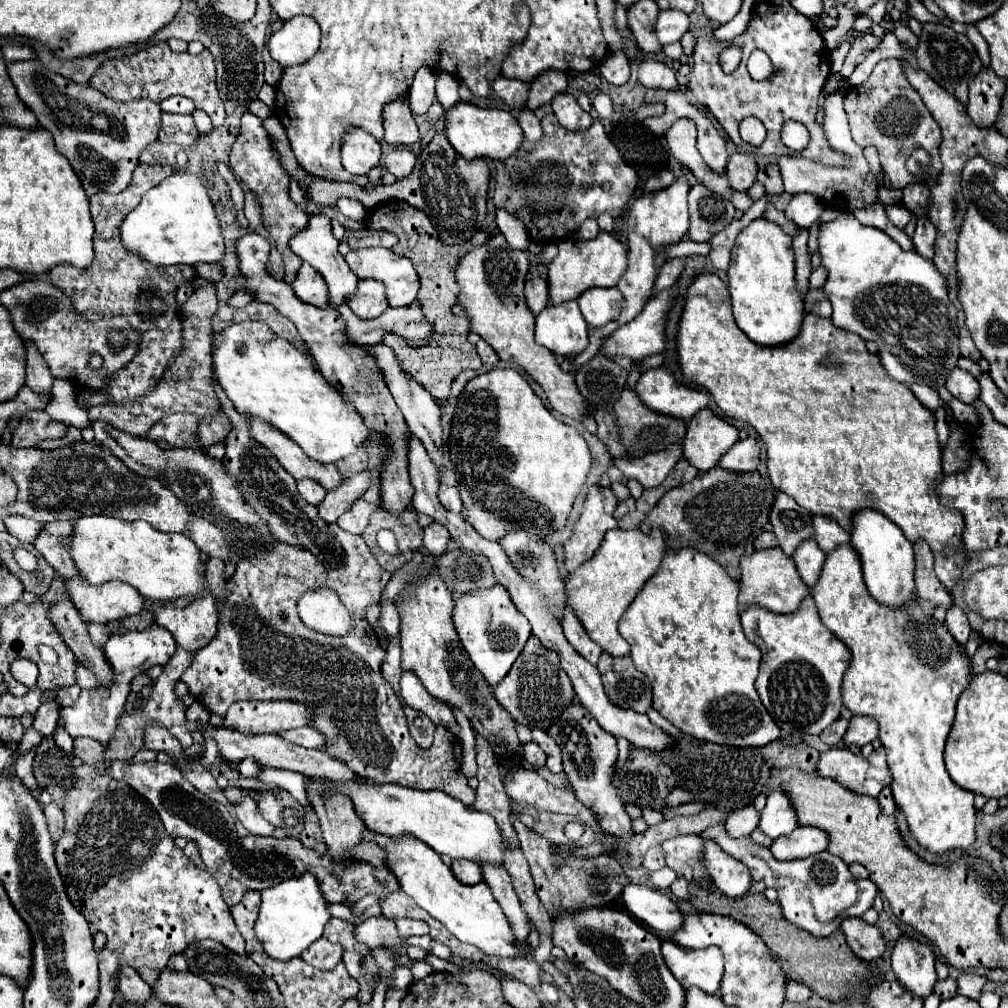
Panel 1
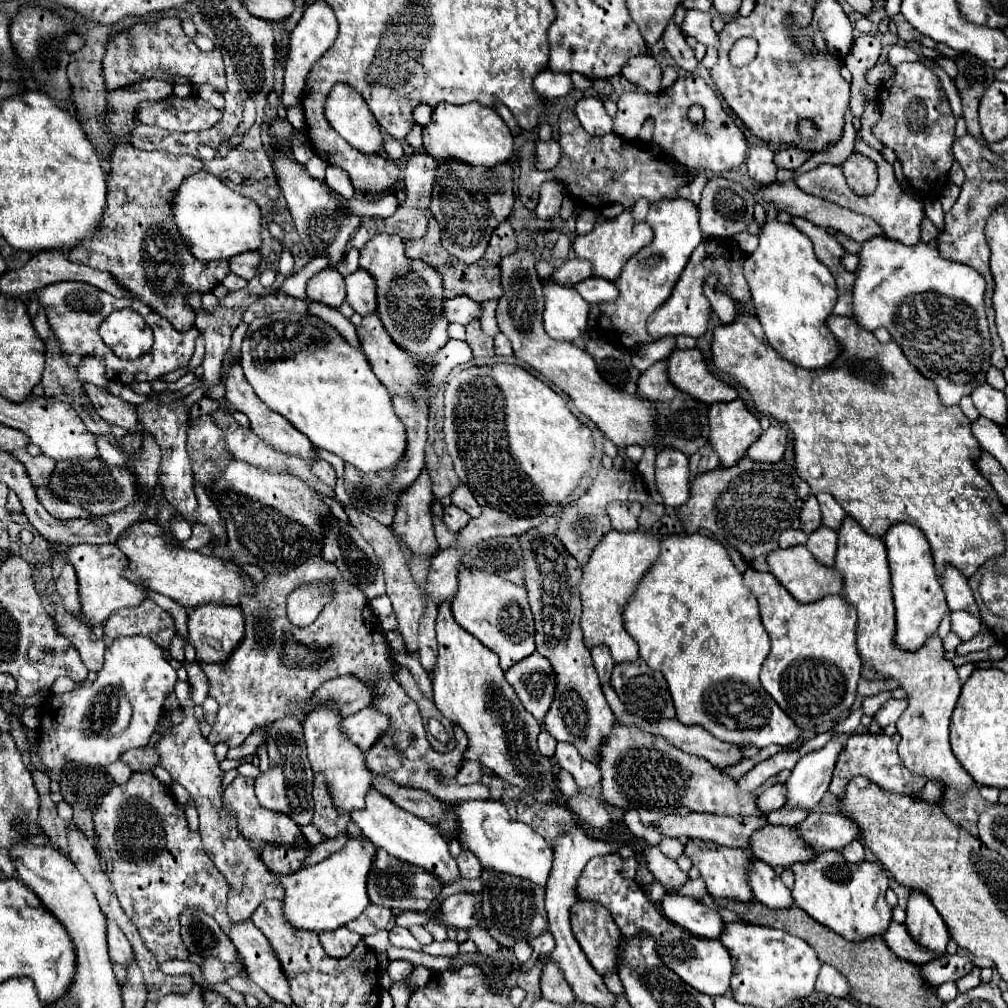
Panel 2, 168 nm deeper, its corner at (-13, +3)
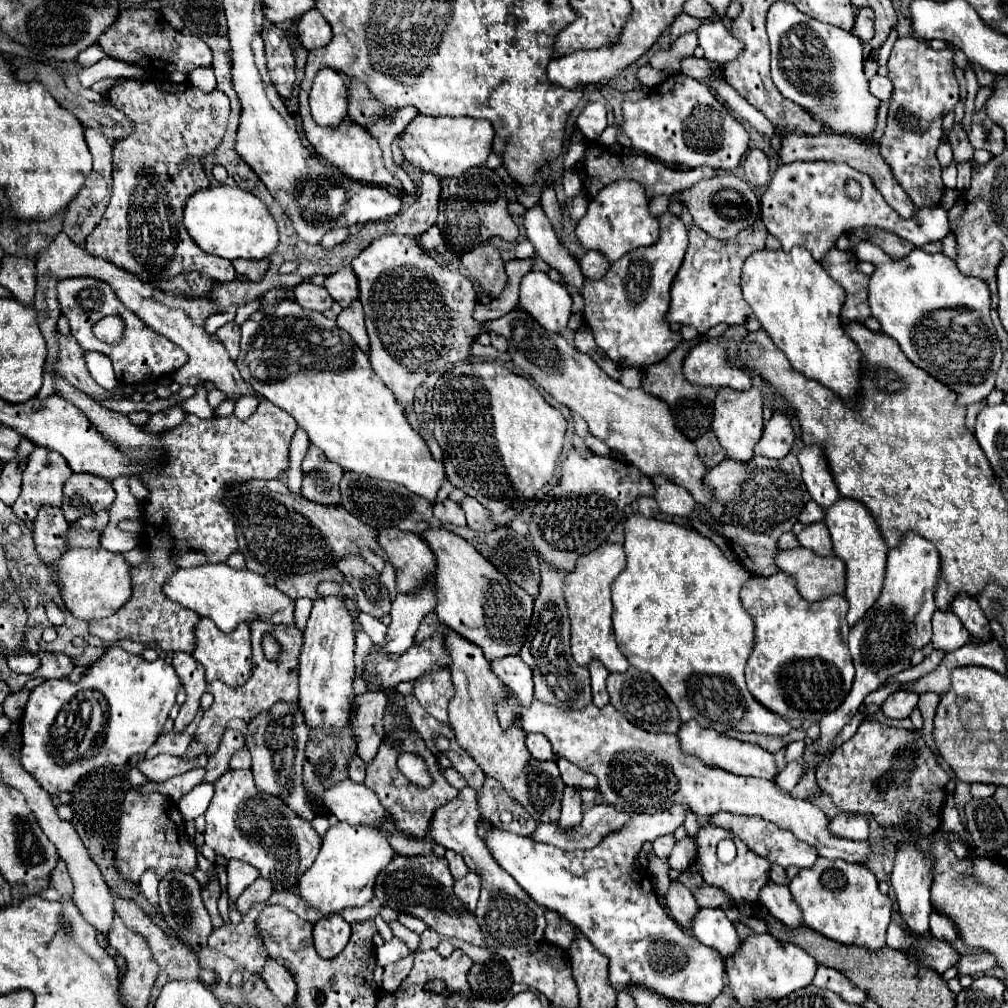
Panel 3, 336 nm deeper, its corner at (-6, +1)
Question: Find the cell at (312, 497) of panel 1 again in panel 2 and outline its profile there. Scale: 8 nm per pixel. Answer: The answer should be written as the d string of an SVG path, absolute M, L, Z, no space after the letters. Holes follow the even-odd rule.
M326 460L312 462L312 474L316 474L316 478L318 478L320 482L324 482L326 486L334 488L334 484L336 484L336 474L334 474L332 464L328 464Z

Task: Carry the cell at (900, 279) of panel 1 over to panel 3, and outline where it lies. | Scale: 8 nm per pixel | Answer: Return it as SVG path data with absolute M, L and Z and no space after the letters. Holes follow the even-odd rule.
M865 240L857 244L855 256L859 260L875 264L875 272L869 282L869 306L871 314L881 322L881 330L899 342L901 350L915 366L923 368L939 382L953 388L959 394L957 398L959 406L969 406L985 400L987 394L995 388L995 376L1003 356L989 314L991 294L987 284L977 278L963 276L957 270L957 264L949 260L945 254L927 254L921 248L915 248L907 258L893 262L881 248Z

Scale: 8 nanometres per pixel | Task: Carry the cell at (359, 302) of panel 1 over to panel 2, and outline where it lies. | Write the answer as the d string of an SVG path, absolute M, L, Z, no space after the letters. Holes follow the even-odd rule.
M358 268L354 274L346 276L346 300L358 314L376 312L376 282L372 274Z

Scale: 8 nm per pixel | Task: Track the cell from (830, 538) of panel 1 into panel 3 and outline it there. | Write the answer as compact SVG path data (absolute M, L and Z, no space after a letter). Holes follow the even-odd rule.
M805 446L797 458L801 462L803 482L811 498L817 500L821 508L829 508L831 504L835 504L839 498L839 490L829 472L829 464L825 464L825 456L821 456L821 448Z

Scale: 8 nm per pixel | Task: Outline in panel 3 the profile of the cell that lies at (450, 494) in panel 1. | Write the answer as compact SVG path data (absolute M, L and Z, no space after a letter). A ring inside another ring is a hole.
M465 498L463 502L461 502L461 506L463 506L463 510L465 510L465 516L467 516L467 524L469 524L469 528L473 528L473 530L479 530L479 532L495 532L499 526L497 524L493 524L493 520L491 520L491 516L489 516L489 510L481 504L481 502L477 502L477 500L473 500L473 498Z

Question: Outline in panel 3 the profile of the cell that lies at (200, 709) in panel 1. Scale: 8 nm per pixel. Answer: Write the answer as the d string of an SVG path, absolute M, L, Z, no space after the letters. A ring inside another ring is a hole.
M159 754L151 760L141 760L139 770L153 782L165 782L171 780L173 776L185 774L193 768L203 768L207 764L207 756L197 756L197 760L183 760L181 756L171 756L171 754Z

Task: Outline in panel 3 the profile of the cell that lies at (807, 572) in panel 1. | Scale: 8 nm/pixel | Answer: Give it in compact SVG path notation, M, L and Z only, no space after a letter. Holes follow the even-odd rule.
M825 522L807 524L807 526L799 532L797 538L799 538L801 546L813 550L813 552L819 554L819 556L829 556L829 554L833 554L831 538L829 538L829 532L827 532Z

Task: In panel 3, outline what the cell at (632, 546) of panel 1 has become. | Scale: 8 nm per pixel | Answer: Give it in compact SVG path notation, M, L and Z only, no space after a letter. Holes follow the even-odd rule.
M603 544L595 552L579 556L575 570L565 576L563 594L571 622L571 654L581 666L589 666L591 660L599 660L609 672L625 672L629 668L627 658L615 644L611 624L611 582L623 572L623 568L623 548L619 544Z

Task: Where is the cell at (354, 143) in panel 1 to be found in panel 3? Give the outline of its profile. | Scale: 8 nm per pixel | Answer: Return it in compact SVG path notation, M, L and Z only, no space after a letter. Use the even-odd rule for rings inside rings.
M331 68L317 72L309 96L311 114L321 126L339 126L347 118L347 90L343 86L345 78Z

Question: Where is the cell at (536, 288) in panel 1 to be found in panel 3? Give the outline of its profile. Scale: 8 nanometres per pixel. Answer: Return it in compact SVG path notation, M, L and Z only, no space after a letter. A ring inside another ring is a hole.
M587 252L581 258L581 272L583 272L585 278L601 280L601 276L605 274L605 270L609 270L609 268L611 268L611 264L599 252Z

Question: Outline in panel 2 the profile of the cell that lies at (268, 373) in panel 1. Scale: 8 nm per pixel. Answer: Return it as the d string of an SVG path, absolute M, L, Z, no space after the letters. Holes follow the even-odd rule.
M274 312L256 318L250 326L258 328L248 328L248 334L242 342L240 366L244 368L248 384L268 408L290 420L304 436L310 438L314 446L340 456L346 464L354 464L362 472L392 468L402 458L406 448L404 426L394 414L388 390L376 378L362 352L348 346L346 340L332 326L308 312ZM322 330L324 336L320 338L318 334Z

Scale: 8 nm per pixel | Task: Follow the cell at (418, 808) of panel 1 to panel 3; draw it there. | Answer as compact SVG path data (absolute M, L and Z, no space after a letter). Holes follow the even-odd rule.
M673 804L667 810L657 814L633 814L625 828L611 832L589 850L561 850L551 844L535 842L529 836L517 836L513 832L505 832L493 828L485 836L485 844L497 864L515 878L515 882L541 906L557 912L569 924L585 934L585 938L609 960L609 984L615 992L629 990L631 986L645 988L665 1000L687 1002L687 1004L703 1004L707 1006L713 998L717 998L725 986L725 966L723 958L717 950L701 944L693 934L683 930L659 904L653 878L645 868L635 868L637 854L641 852L643 842L651 842L663 834L673 834L683 822L689 806Z

